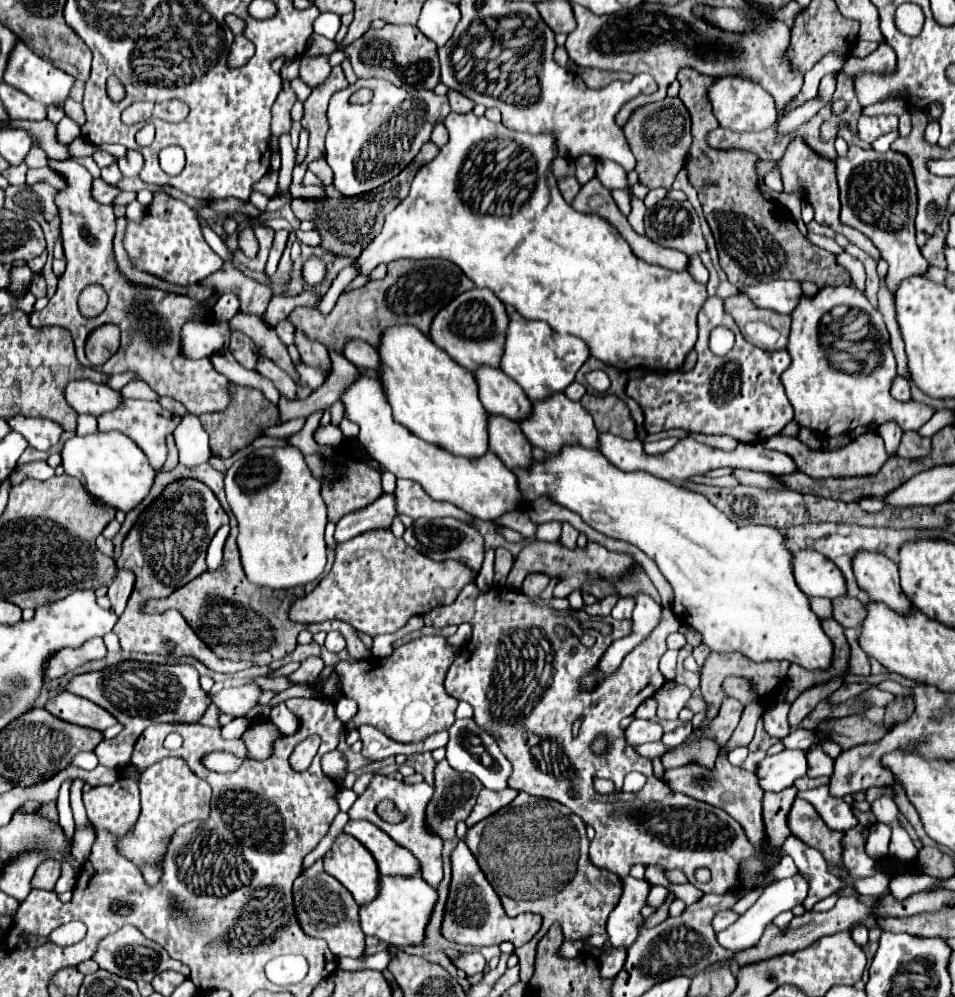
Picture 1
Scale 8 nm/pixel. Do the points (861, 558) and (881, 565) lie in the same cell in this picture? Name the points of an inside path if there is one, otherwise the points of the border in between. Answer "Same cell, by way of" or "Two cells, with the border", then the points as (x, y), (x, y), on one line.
Same cell, by way of (871, 562)

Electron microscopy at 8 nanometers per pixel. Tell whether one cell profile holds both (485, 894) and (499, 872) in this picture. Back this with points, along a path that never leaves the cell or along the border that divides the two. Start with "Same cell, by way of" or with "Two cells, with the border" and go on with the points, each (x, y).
Two cells, with the border (469, 847), (479, 867), (481, 867), (485, 877), (487, 877), (487, 881), (489, 881), (497, 895), (499, 895), (505, 913), (510, 916), (519, 915)

